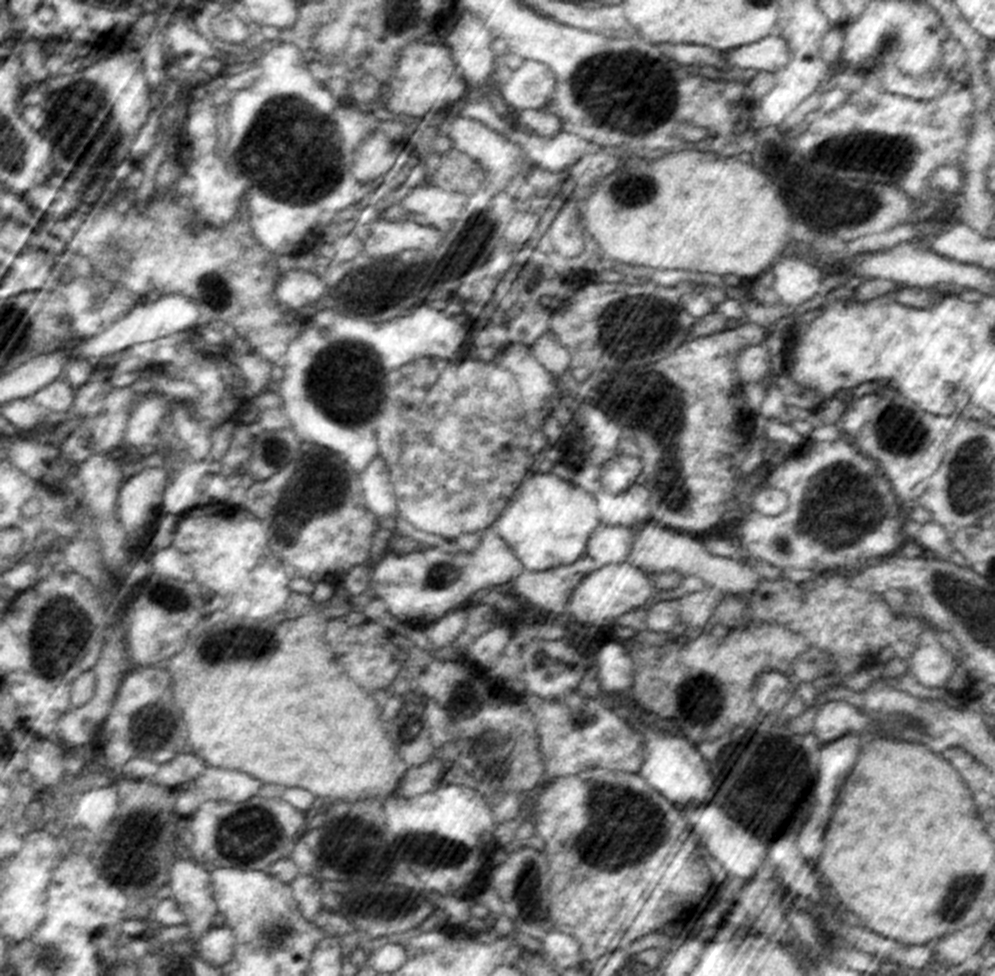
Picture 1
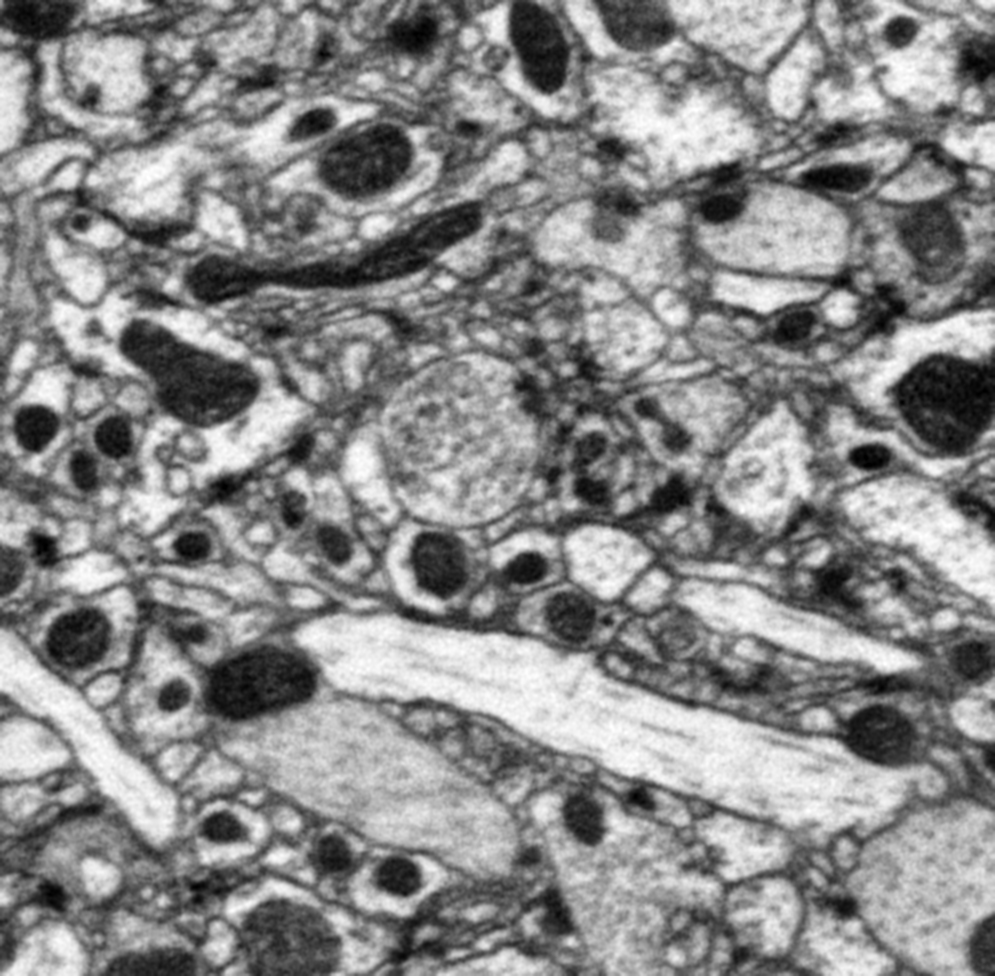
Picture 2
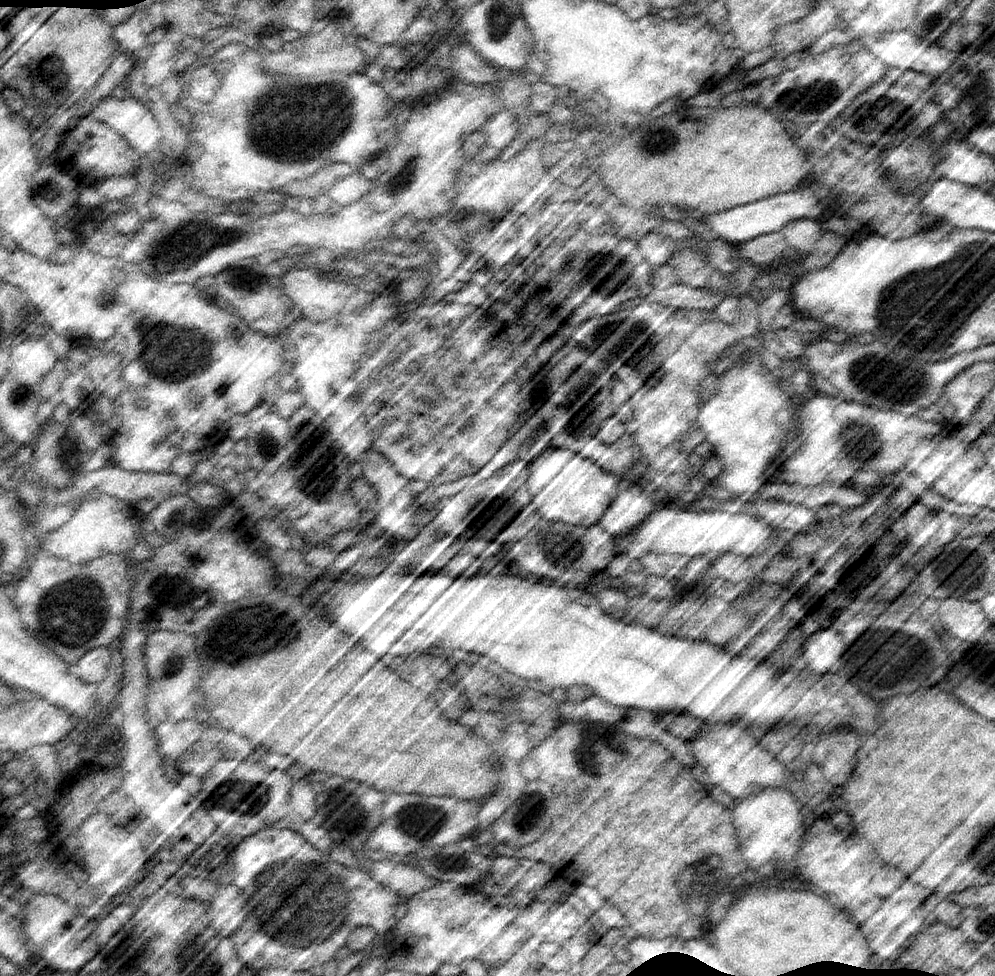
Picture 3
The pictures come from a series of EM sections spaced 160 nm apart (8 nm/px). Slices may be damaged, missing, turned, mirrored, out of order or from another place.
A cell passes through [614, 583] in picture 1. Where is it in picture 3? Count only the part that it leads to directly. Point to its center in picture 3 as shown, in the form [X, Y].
[667, 530]

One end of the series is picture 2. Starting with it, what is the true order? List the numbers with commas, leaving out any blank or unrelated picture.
2, 3, 1

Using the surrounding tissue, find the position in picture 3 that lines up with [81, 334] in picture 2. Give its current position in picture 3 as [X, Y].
[49, 307]

